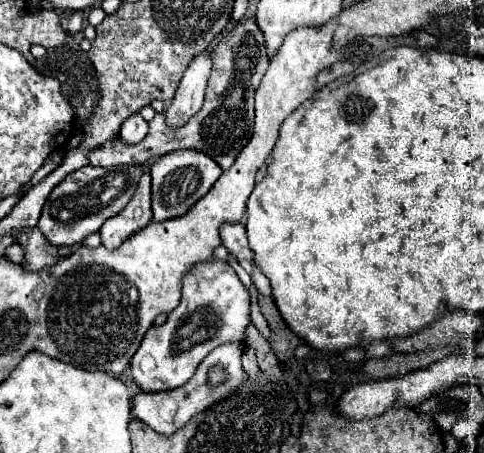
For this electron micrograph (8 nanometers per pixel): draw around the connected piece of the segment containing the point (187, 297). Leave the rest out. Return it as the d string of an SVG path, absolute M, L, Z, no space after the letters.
M224 260L198 262L184 274L182 300L162 326L152 326L130 360L132 378L146 392L172 390L186 384L198 364L218 346L244 342L250 320L250 294L234 268Z

